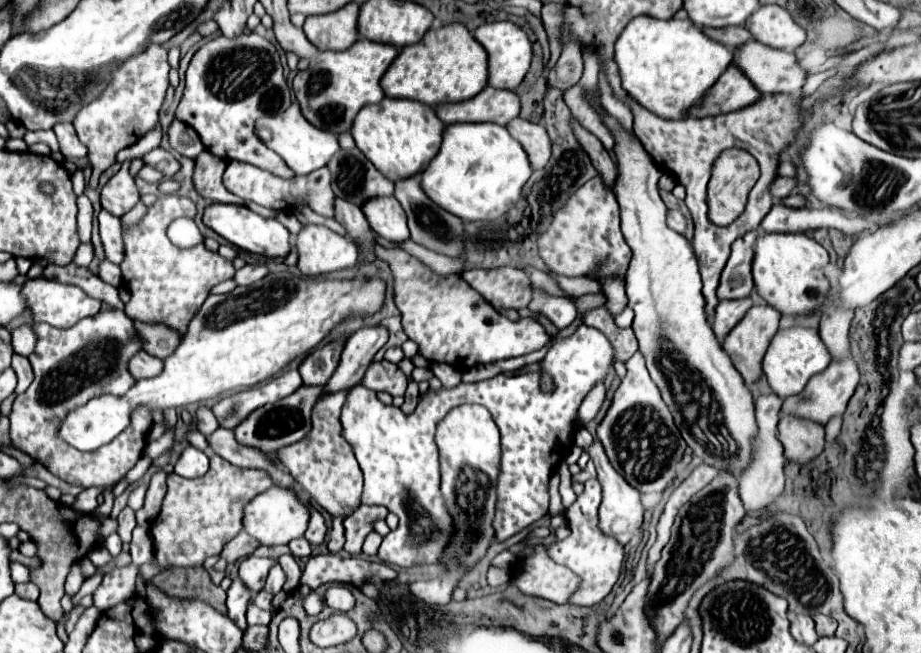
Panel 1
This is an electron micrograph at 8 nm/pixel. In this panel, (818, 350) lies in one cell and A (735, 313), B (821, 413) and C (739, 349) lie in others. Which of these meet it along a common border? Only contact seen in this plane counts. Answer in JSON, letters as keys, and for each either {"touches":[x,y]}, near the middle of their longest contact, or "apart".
{"A":"apart","B":{"touches":[808,382]},"C":{"touches":[765,351]}}

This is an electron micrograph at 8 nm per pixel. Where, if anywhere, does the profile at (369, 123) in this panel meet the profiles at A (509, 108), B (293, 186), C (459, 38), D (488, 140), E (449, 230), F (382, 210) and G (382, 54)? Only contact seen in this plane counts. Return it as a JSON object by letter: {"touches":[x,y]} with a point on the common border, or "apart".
{"A":{"touches":[437,116]},"B":"apart","C":{"touches":[410,99]},"D":{"touches":[437,152]},"E":{"touches":[406,178]},"F":"apart","G":{"touches":[362,108]}}

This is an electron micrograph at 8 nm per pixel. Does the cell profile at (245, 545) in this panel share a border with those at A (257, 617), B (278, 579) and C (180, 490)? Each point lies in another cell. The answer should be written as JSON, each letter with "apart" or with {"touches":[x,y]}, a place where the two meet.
{"A":"apart","B":"apart","C":{"touches":[229,541]}}

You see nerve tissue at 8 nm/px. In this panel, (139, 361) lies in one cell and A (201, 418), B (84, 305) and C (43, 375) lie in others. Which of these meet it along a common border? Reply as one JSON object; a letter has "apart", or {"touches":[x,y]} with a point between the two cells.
{"A":"apart","B":"apart","C":{"touches":[128,365]}}

